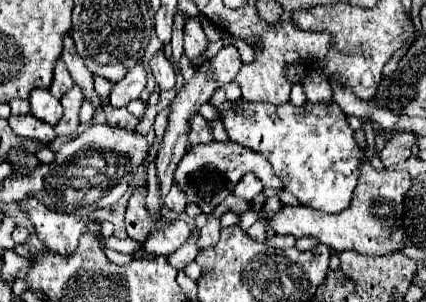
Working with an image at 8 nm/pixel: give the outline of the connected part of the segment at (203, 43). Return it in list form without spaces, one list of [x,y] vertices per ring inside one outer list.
[[[197,17],[187,19],[187,23],[185,23],[185,55],[191,65],[195,59],[201,59],[205,55],[207,45],[209,45],[209,39],[203,31],[201,21]]]

